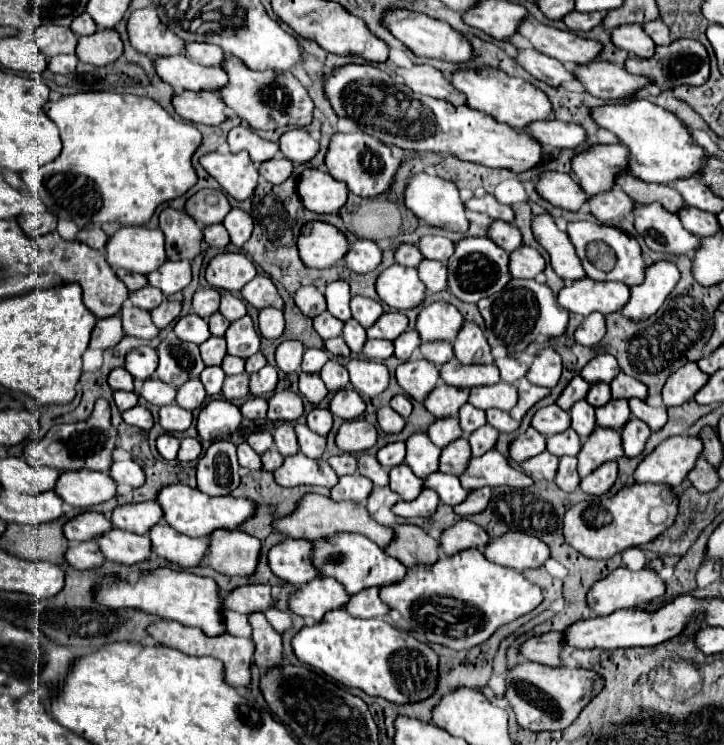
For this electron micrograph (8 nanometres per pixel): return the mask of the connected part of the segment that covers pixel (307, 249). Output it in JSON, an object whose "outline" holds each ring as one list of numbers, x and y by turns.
{"outline":[[311,220,297,238,299,258,309,268,329,268,337,264,349,250,347,238,331,224]]}

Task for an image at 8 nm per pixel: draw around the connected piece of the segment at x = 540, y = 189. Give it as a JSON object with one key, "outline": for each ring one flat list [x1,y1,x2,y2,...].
{"outline":[[545,170,545,172,541,172,541,176,533,184,535,184,537,194,543,200,547,200,553,206,563,208,563,210,575,212,587,202,587,196,583,194,581,186,573,180,571,174]]}

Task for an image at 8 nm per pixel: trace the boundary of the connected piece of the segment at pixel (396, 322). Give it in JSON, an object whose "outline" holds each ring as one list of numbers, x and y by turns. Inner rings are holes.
{"outline":[[401,312,381,314,379,320,367,328,367,338,395,340,405,330,407,330,407,316,405,314,401,314]]}

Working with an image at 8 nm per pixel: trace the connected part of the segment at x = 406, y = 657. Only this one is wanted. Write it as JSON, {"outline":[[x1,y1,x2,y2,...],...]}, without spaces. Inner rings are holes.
{"outline":[[343,608,339,610,331,610,323,616,323,620,311,624,311,626,303,626,293,638,291,638,291,646,295,656,303,662,309,664,321,672,325,672,327,676,331,676,333,680,337,680,343,686,349,688,361,688,363,692,367,692,369,696,383,696,389,702,395,704,405,704,405,702,417,702,423,698,429,698,435,690,435,682,437,682,437,654,423,642,417,642,415,638,411,638,409,634,397,630,395,626,379,620,379,618,353,618,349,616]]}

